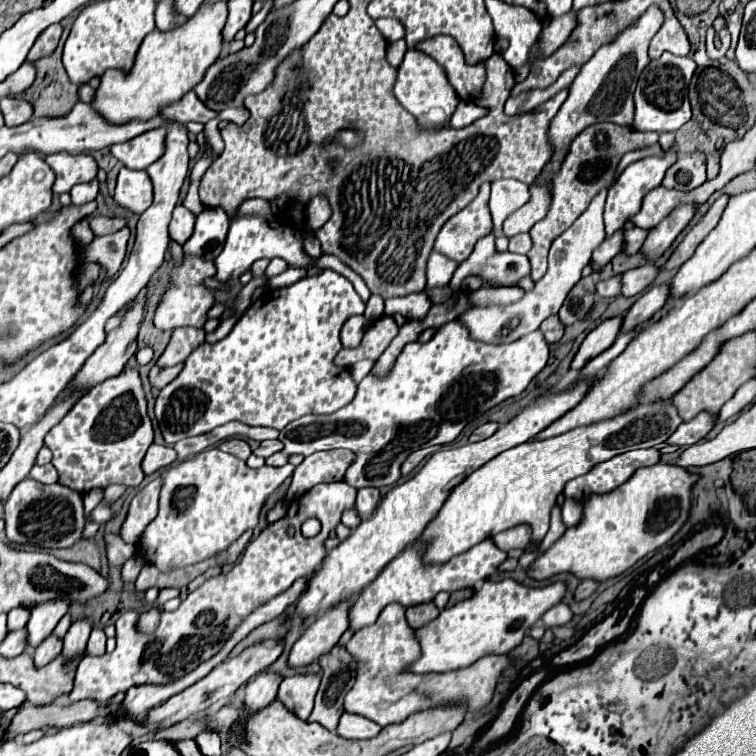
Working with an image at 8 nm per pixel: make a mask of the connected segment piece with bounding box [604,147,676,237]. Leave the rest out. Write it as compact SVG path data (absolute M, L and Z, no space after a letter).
M676 147L670 149L670 151L666 151L662 157L646 157L646 159L640 159L640 161L636 161L636 163L630 163L630 165L622 171L622 175L618 177L618 181L608 189L608 199L606 199L606 207L604 207L606 237L610 237L614 231L622 229L622 227L628 223L628 219L634 217L634 215L640 211L640 205L642 205L644 195L646 195L648 191L656 189L656 187L662 183L668 167L674 165L674 161L676 161Z

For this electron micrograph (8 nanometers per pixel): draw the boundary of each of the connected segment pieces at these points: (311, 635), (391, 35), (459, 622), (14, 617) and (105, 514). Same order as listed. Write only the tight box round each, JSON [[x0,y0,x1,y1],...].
[[288,601,350,669],[375,18,404,43],[408,579,566,673],[8,607,30,631],[90,503,112,523]]

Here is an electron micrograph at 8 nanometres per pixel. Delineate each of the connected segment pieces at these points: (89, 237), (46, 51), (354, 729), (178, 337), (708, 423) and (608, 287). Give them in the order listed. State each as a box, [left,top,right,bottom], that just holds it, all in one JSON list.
[[71,218,94,247],[28,23,62,61],[336,713,380,739],[156,329,204,367],[666,413,714,447],[596,275,622,297]]

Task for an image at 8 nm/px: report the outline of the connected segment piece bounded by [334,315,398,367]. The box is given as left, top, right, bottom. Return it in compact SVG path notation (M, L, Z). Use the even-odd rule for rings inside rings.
M382 315L380 319L376 319L364 333L362 341L358 347L352 349L340 349L340 353L336 355L334 363L338 367L350 367L360 359L372 359L376 361L382 351L390 345L390 341L398 335L398 325L390 315Z

